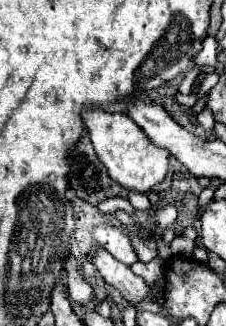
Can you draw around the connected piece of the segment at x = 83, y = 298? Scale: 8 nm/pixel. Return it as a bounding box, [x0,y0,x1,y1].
[64,256,94,306]

